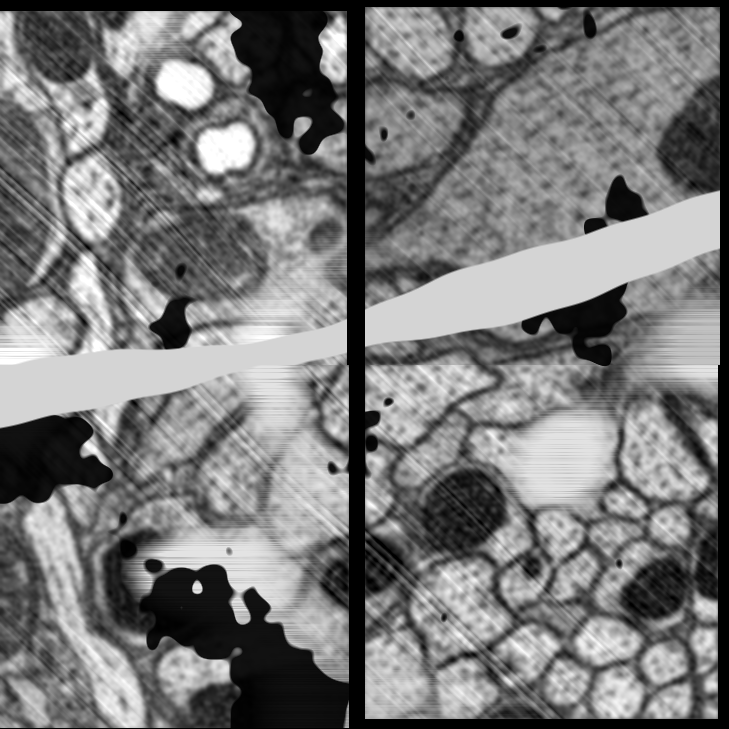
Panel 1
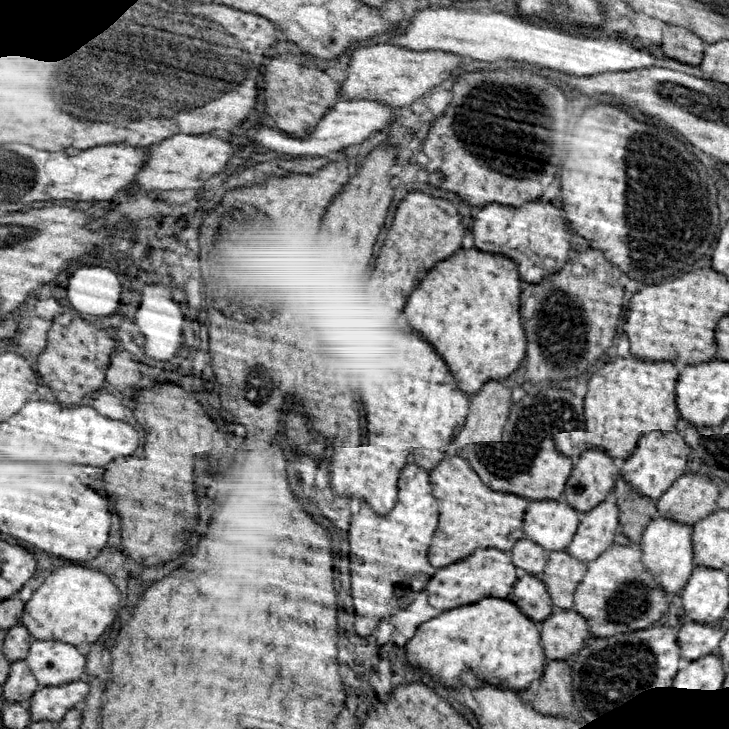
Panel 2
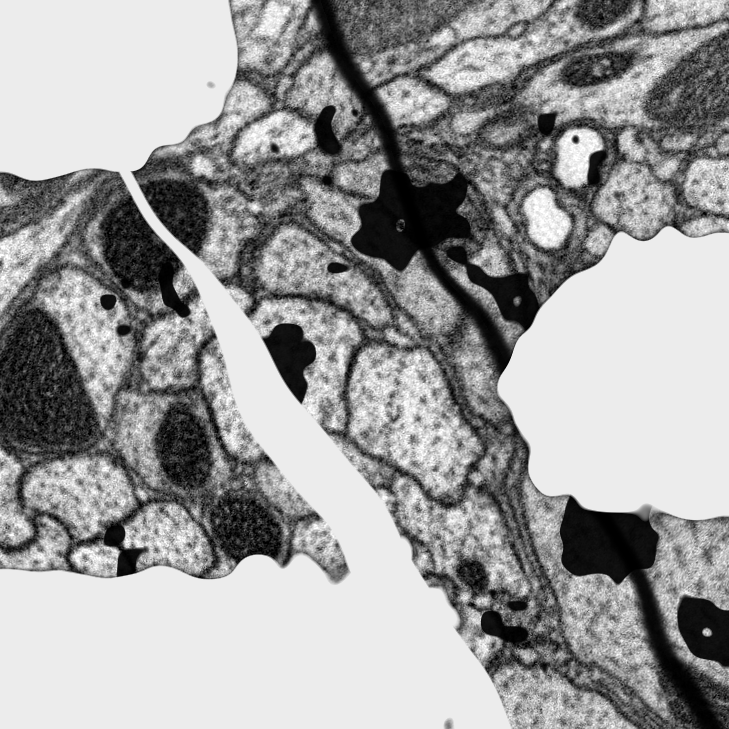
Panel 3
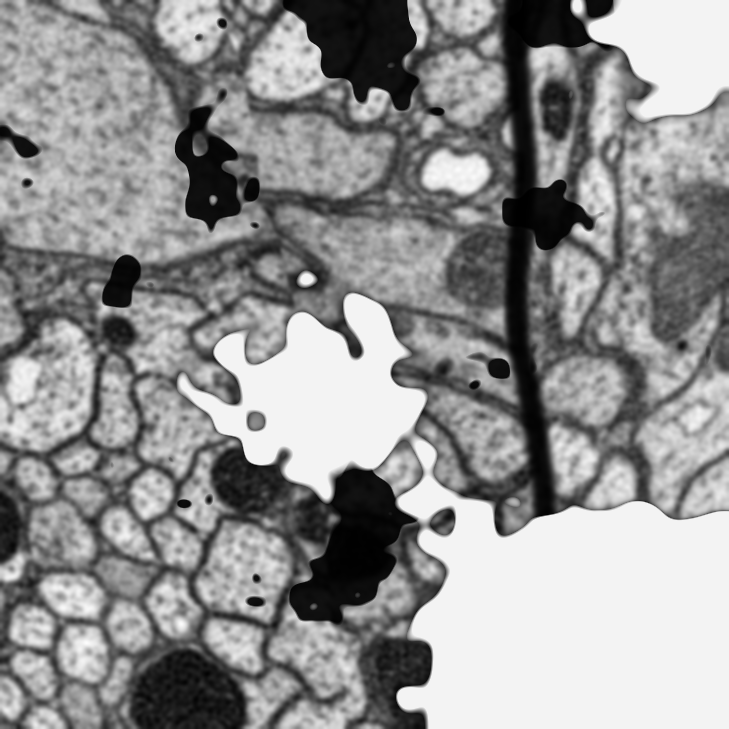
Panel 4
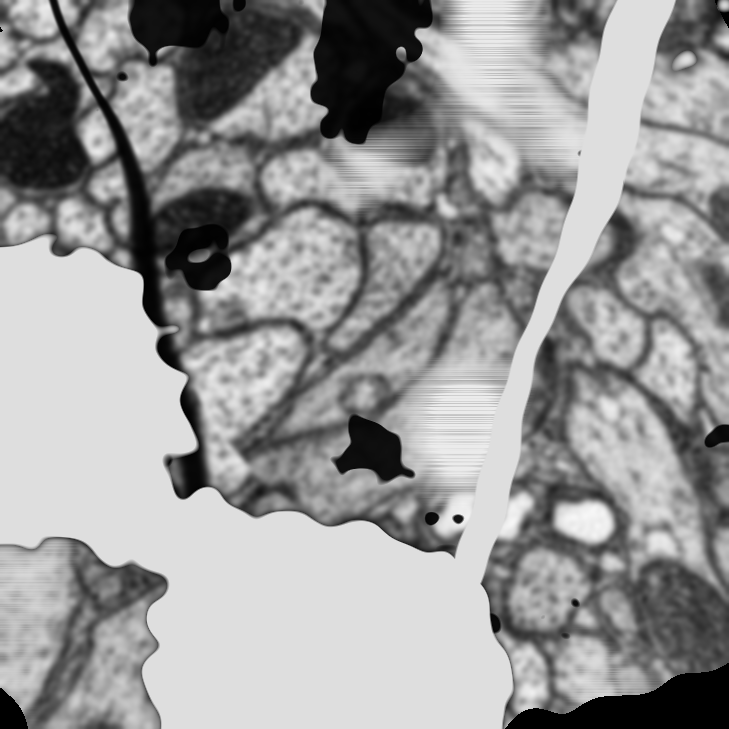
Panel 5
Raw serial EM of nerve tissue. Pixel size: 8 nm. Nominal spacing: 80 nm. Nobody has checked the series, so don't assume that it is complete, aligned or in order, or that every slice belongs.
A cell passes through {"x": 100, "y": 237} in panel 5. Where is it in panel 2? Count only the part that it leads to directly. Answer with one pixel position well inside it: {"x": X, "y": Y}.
{"x": 660, "y": 457}

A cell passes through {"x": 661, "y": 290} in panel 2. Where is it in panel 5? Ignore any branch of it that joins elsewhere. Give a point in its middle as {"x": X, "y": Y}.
{"x": 138, "y": 122}

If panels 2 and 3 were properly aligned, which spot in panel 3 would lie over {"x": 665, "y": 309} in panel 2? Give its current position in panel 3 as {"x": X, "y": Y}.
{"x": 81, "y": 472}

